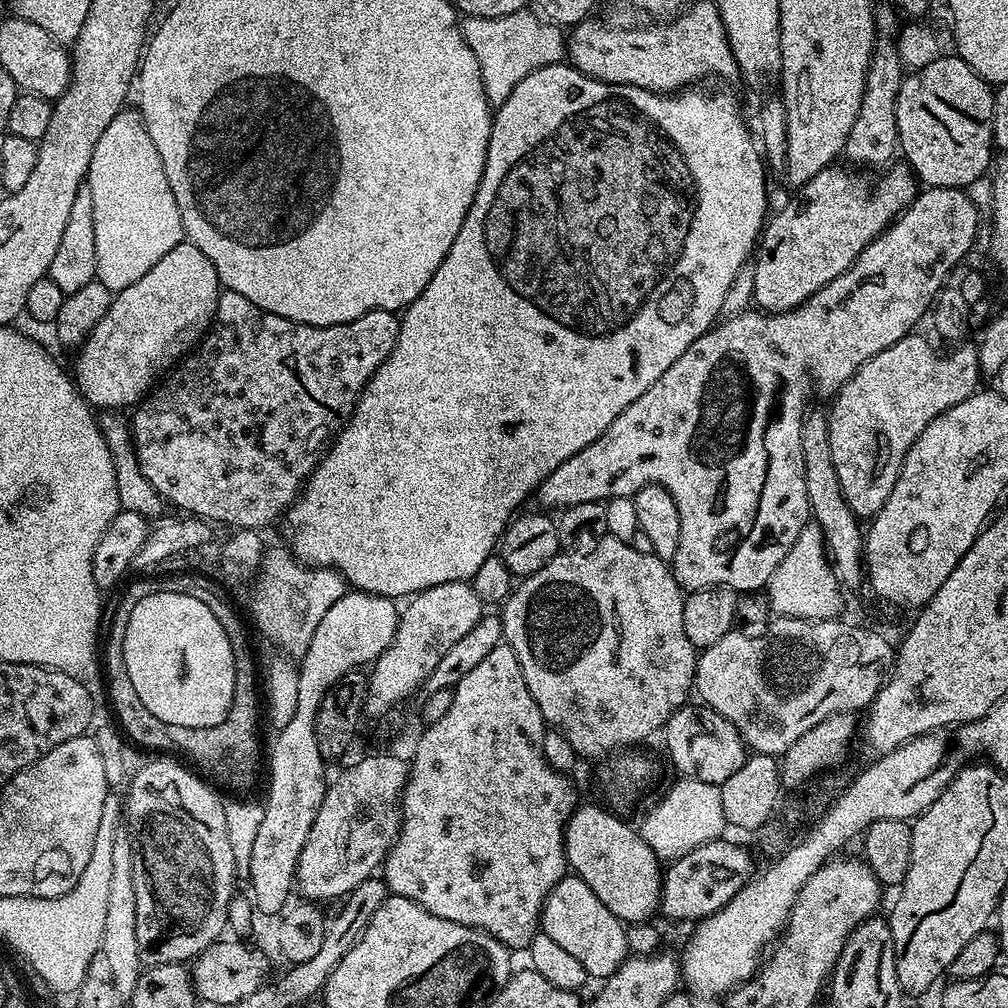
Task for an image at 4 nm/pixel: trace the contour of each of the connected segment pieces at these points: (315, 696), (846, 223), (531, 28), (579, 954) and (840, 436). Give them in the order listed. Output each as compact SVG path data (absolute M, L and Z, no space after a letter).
M355 590L345 591L342 598L338 598L338 602L334 602L334 606L330 606L330 610L326 610L322 622L318 622L318 630L314 630L314 638L310 638L310 646L306 650L306 654L299 657L298 660L298 710L294 714L294 718L290 718L290 722L286 722L286 726L282 726L276 733L276 737L272 740L272 757L267 757L266 764L272 767L272 777L268 780L268 802L263 805L264 817L262 818L262 826L259 827L258 834L255 835L254 848L251 851L249 872L246 875L246 880L252 883L252 892L250 891L250 899L254 905L255 911L260 912L264 916L279 917L281 913L289 907L290 899L288 895L294 892L294 881L296 878L296 867L298 866L298 858L302 854L302 846L306 846L306 838L310 838L310 826L314 826L314 818L318 814L318 806L322 806L324 801L324 790L326 787L326 776L324 780L324 768L326 768L326 761L322 758L322 754L318 750L318 742L316 741L316 711L322 706L322 698L326 698L328 689L334 687L336 683L344 677L348 672L357 671L361 666L371 665L379 658L381 654L390 646L390 642L396 633L396 627L400 621L400 612L398 611L398 604L395 599L386 596L375 596L369 592L358 592Z
M896 162L883 173L884 177L872 188L868 196L868 184L855 176L847 167L833 166L814 174L810 182L799 185L796 197L777 214L769 219L762 229L758 251L754 256L753 301L757 309L765 312L788 312L809 300L822 286L826 286L838 274L842 274L860 257L860 252L883 234L892 221L904 209L909 208L918 194L918 181L911 168Z
M532 10L498 18L464 16L460 20L460 29L470 50L474 50L474 58L478 58L482 86L486 90L489 105L492 106L504 104L506 98L510 98L514 86L522 82L522 78L534 74L534 70L559 64L566 56L566 36L561 25L545 20Z
M575 874L564 875L554 886L554 890L550 890L544 903L542 930L547 936L554 938L554 942L558 942L558 946L563 946L572 957L578 958L578 962L582 962L582 966L586 966L588 975L592 978L613 976L630 955L625 925L614 914L610 914L610 910L606 910L606 906L602 906L602 898L598 898L598 894L594 894L594 890L590 890L590 886L586 886L586 882L582 882Z
M909 334L903 336L894 346L886 346L874 358L870 358L855 374L846 381L831 401L832 408L827 409L828 429L830 430L830 455L834 458L834 470L838 470L838 482L850 510L858 518L871 518L890 498L894 482L904 465L910 446L950 406L966 402L981 387L982 373L979 366L979 354L975 343L960 342L957 348L943 352L935 348L924 336Z

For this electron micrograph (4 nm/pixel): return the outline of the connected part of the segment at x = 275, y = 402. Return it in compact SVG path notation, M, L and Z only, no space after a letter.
M221 291L216 307L216 319L213 320L212 327L204 333L198 347L185 356L179 366L173 367L144 399L135 405L131 413L132 447L136 450L138 466L146 482L154 486L161 501L168 503L169 500L174 507L181 508L181 513L209 521L216 526L233 524L231 527L236 530L265 530L264 528L270 527L275 520L277 523L296 501L305 480L319 464L321 455L329 447L330 441L348 423L348 417L356 408L357 398L368 385L368 379L378 370L378 366L382 366L382 362L386 362L386 358L394 350L399 333L400 321L395 312L374 310L345 324L319 328L309 324L296 324L278 314L270 314L254 306L250 298L242 298L242 294L237 292Z

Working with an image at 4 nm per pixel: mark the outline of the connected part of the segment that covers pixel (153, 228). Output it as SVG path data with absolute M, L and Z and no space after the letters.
M121 110L110 126L102 130L102 138L98 138L98 146L94 146L86 177L86 187L90 190L94 206L96 279L113 294L126 290L126 286L134 286L134 282L138 282L146 270L166 258L166 254L185 239L182 214L178 210L178 202L174 202L170 182L166 182L162 158L158 158L158 150L144 128L144 121L135 111L128 111Z

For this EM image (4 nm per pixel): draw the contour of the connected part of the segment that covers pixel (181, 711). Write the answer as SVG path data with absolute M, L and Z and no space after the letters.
M155 592L142 598L142 602L138 602L138 606L134 606L134 610L130 610L130 622L126 622L122 654L126 658L126 674L130 674L130 682L134 682L134 691L138 694L138 698L142 698L142 706L146 706L146 710L150 710L150 714L154 714L154 718L162 718L162 722L170 722L174 726L209 728L218 726L218 722L222 722L228 711L232 709L234 682L236 681L234 654L230 650L230 638L226 638L226 630L222 630L222 622L218 622L218 618L214 618L214 614L210 611L210 606L206 606L206 602L198 602L198 598L190 598L190 594L185 592Z

